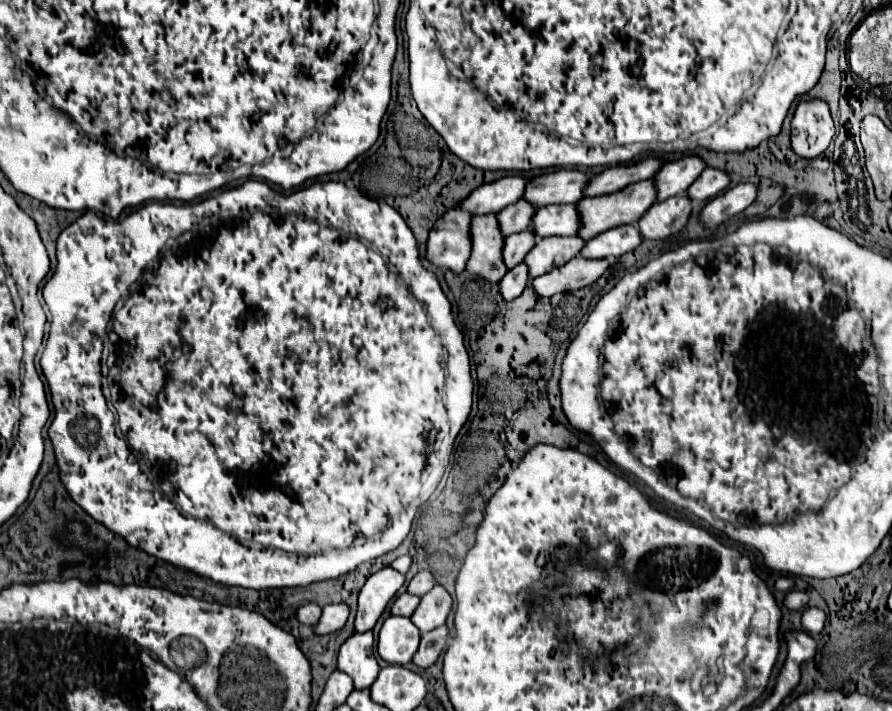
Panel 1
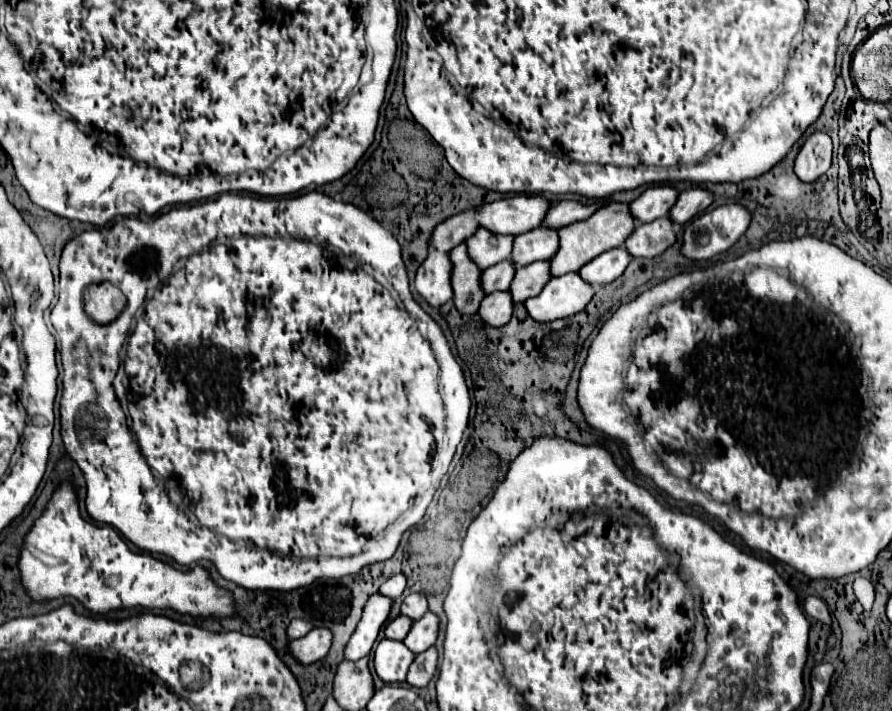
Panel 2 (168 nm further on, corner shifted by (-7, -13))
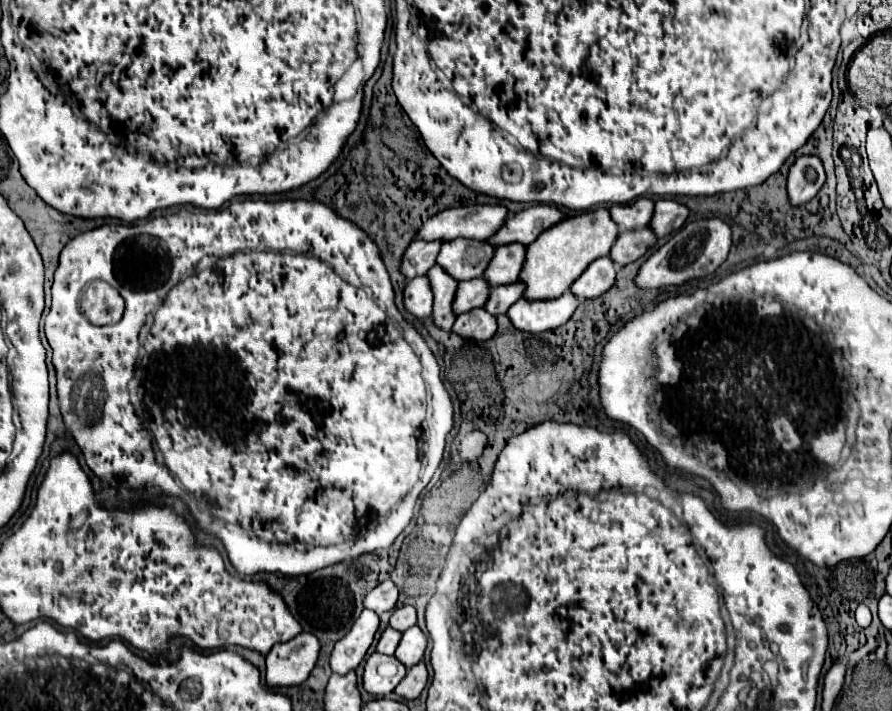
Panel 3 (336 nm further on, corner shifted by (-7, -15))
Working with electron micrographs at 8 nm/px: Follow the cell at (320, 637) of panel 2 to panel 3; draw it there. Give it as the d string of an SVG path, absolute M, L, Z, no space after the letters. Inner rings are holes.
M299 633L291 641L277 643L267 655L265 683L269 687L301 685L319 655L319 641L311 633Z

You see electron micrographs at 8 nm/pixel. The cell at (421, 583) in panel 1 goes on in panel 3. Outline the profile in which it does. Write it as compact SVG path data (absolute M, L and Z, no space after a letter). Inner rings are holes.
M411 605L395 609L393 615L391 615L391 619L389 619L389 627L393 627L399 633L403 633L409 627L413 627L415 623L417 623L417 615L415 615L415 609Z

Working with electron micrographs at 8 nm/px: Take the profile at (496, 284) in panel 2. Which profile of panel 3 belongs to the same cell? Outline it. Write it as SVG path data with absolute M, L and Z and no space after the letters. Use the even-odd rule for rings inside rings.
M477 277L473 281L461 281L457 285L457 297L453 299L453 311L457 311L457 315L469 313L471 309L483 307L487 297L489 297L489 285L485 279Z

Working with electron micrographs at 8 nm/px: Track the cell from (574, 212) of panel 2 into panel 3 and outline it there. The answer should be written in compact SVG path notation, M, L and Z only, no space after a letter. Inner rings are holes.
M537 205L537 207L529 207L523 209L515 215L509 215L503 223L503 227L491 235L487 239L489 245L499 247L499 245L509 245L509 243L533 243L533 239L537 239L537 235L545 229L549 229L551 225L559 223L561 219L565 219L565 215L551 207L551 205Z

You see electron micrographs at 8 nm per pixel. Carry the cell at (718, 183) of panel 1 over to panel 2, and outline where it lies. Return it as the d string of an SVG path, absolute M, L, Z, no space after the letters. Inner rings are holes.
M687 189L687 191L681 191L679 193L679 199L677 203L673 205L673 209L669 211L669 217L683 225L687 221L691 221L695 215L703 213L709 205L713 203L713 193L707 191L707 189Z

